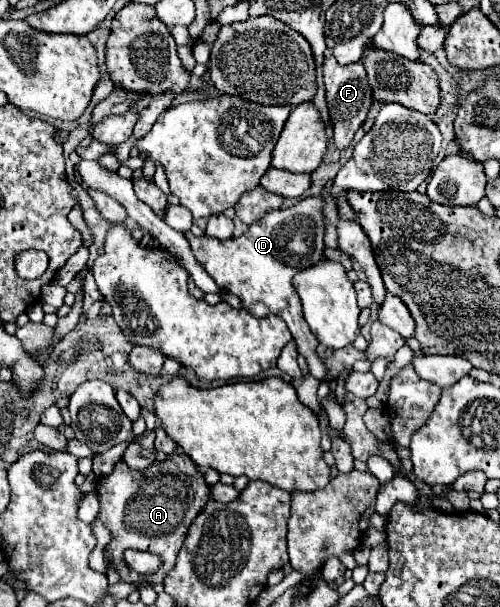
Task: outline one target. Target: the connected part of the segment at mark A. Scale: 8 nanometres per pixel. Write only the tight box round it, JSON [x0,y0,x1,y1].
[97,454,209,582]

